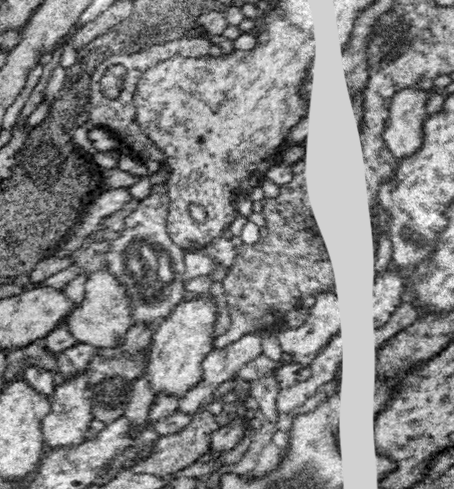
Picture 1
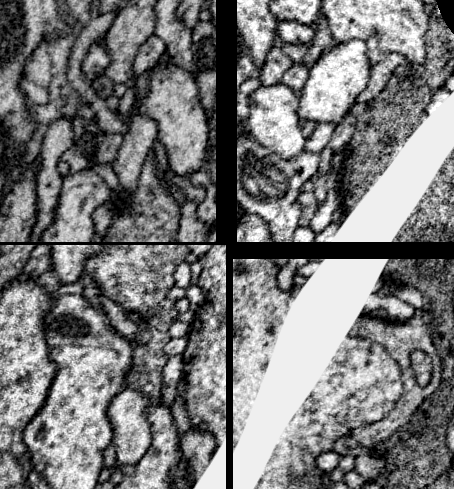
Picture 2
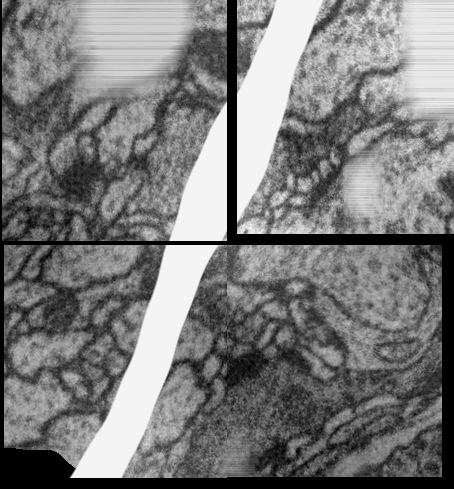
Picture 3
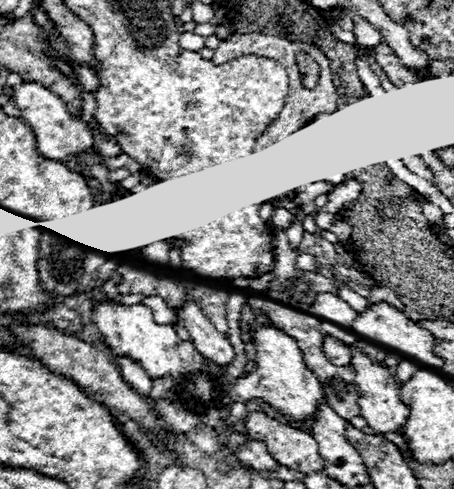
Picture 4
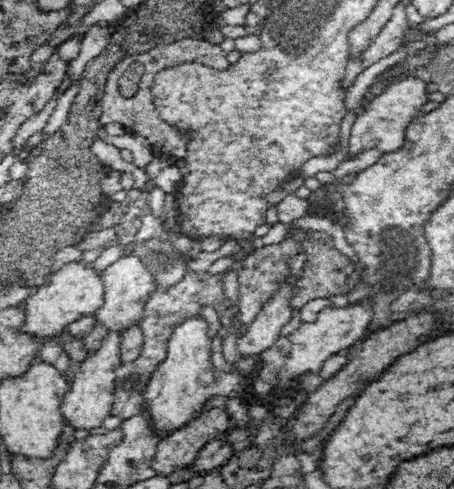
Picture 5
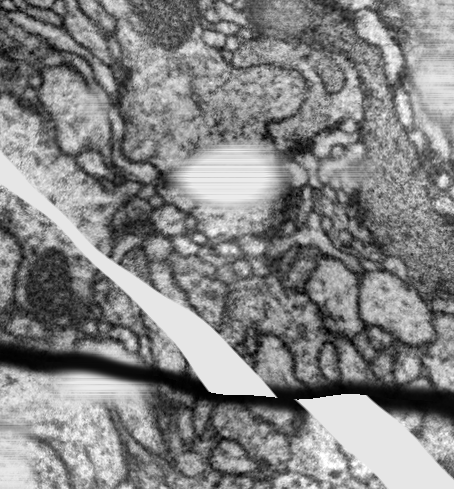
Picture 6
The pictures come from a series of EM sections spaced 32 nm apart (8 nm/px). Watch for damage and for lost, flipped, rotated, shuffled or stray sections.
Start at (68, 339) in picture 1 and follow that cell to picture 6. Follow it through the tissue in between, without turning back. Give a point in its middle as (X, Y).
(380, 338)

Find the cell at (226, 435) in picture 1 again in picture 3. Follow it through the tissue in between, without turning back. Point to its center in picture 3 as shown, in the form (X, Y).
(16, 224)

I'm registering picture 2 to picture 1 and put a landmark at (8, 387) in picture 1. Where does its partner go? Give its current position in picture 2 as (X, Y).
(316, 7)

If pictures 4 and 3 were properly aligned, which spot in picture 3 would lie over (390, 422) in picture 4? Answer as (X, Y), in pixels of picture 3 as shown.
(22, 359)

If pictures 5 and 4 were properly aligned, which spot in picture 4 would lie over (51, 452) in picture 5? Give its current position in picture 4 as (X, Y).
(417, 453)

